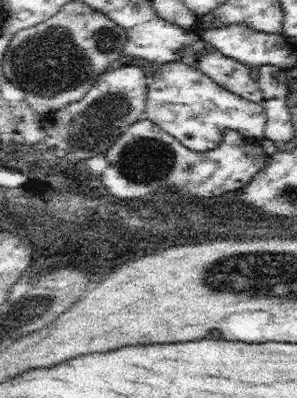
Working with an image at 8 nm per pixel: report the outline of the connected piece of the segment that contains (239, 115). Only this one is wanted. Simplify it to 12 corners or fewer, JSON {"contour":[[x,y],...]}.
{"contour":[[162,63],[142,117],[192,150],[259,140],[262,106],[199,68]]}

